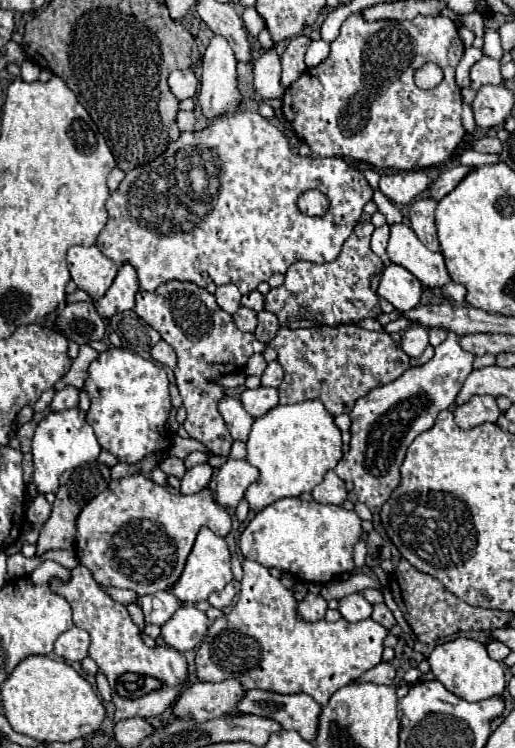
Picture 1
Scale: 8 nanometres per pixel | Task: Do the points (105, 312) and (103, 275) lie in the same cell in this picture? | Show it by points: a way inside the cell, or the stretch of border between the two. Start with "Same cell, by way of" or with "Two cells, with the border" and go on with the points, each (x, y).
Two cells, with the border (95, 302), (101, 300), (107, 293), (107, 290), (113, 285), (113, 280), (115, 280), (119, 273), (119, 267)

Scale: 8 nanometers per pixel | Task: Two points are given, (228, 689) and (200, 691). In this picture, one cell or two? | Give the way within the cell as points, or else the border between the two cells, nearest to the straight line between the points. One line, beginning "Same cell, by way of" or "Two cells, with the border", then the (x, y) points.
Same cell, by way of (214, 691)

